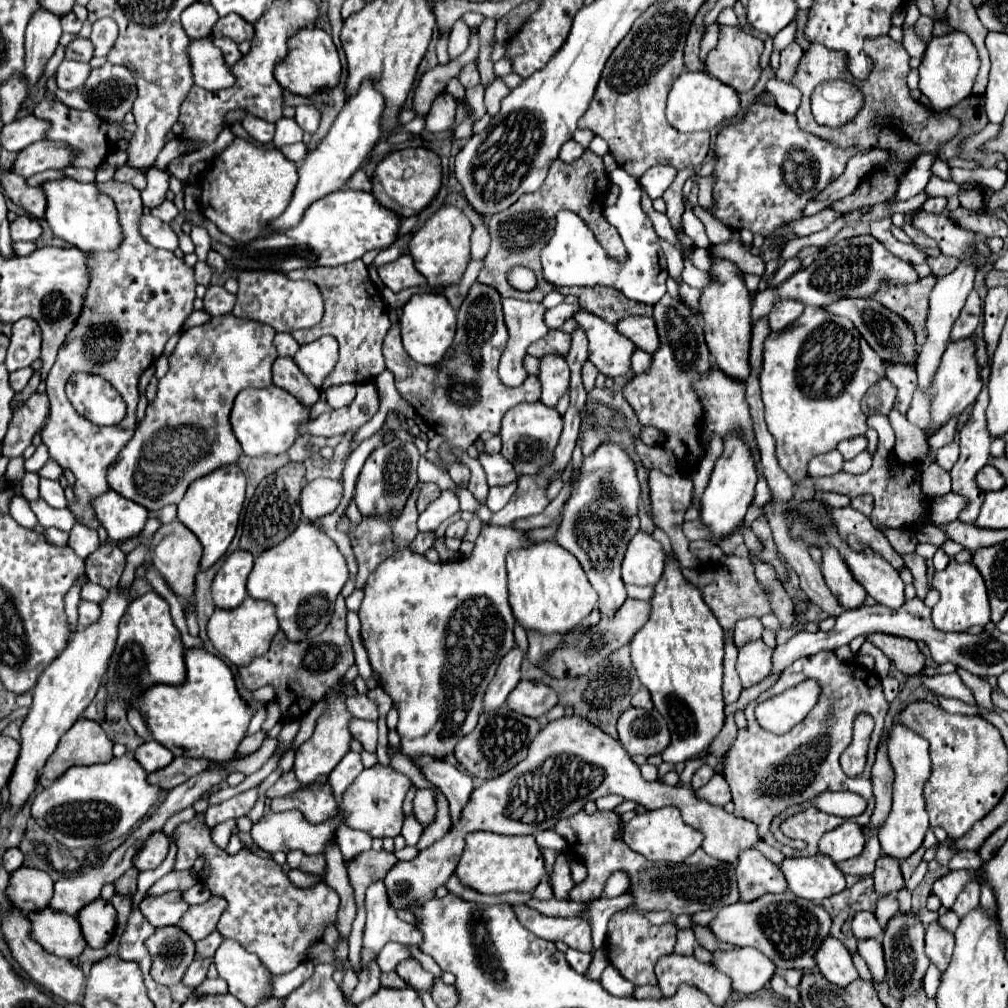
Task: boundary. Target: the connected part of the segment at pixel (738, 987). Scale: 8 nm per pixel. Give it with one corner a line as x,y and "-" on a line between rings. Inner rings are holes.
731,948
713,952
713,966
733,980
733,990
741,994
759,992
775,974
773,962
755,948

